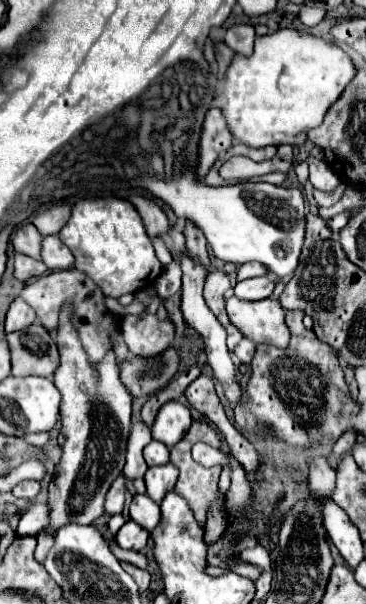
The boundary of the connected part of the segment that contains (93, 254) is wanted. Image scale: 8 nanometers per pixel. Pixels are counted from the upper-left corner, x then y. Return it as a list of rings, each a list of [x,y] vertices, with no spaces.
[[[115,196],[79,200],[71,210],[69,222],[59,232],[59,238],[71,248],[75,268],[83,270],[97,286],[101,286],[105,296],[119,298],[123,294],[133,294],[161,274],[161,262],[155,256],[143,222],[127,200]]]

